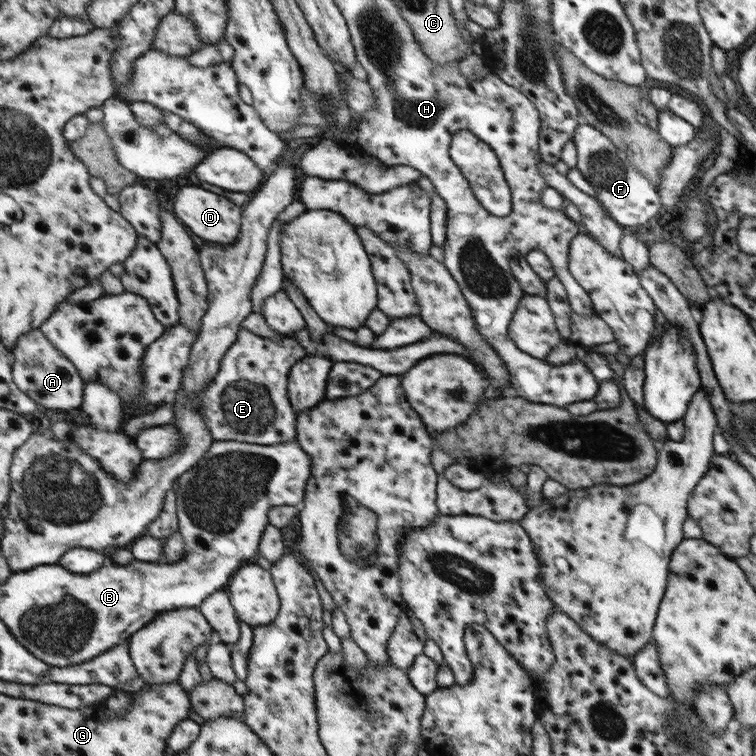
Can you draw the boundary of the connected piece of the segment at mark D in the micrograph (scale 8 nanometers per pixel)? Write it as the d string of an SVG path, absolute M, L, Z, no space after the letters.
M194 184L190 186L181 185L180 194L175 197L173 205L175 213L186 222L196 234L208 242L218 242L220 244L232 244L238 238L240 232L240 206L232 204L228 198L218 196L212 191L198 188Z

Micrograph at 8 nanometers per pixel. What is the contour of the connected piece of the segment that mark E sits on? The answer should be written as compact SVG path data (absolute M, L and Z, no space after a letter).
M240 328L234 344L225 351L219 370L202 391L200 414L213 440L279 445L298 438L296 416L288 404L286 384L290 370L310 356L294 337L282 341L264 338Z

